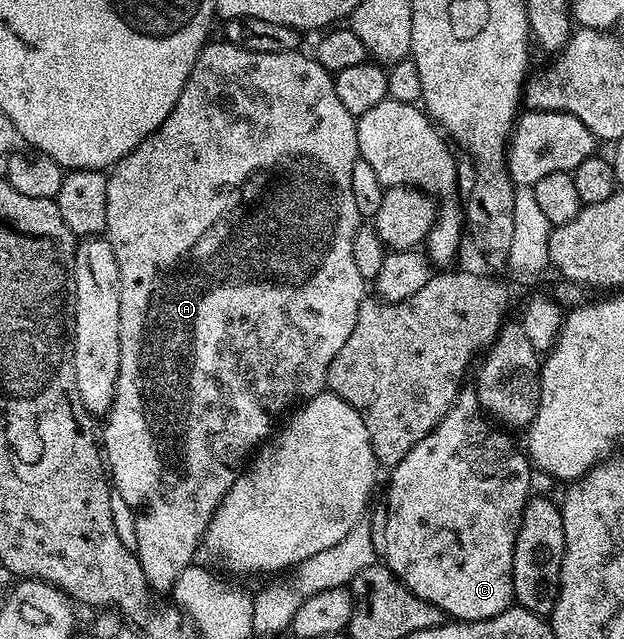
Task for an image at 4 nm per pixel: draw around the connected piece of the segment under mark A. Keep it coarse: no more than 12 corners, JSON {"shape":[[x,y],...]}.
{"shape":[[207,43],[109,169],[150,591],[368,292],[358,121]]}

